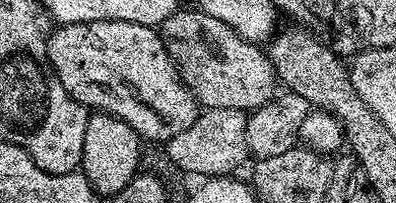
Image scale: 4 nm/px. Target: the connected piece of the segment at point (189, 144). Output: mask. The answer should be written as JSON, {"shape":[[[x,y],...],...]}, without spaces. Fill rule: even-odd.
{"shape":[[[206,108],[183,134],[175,134],[164,145],[169,160],[181,172],[190,172],[197,178],[212,178],[236,173],[236,168],[247,160],[245,146],[246,113],[234,108]]]}

